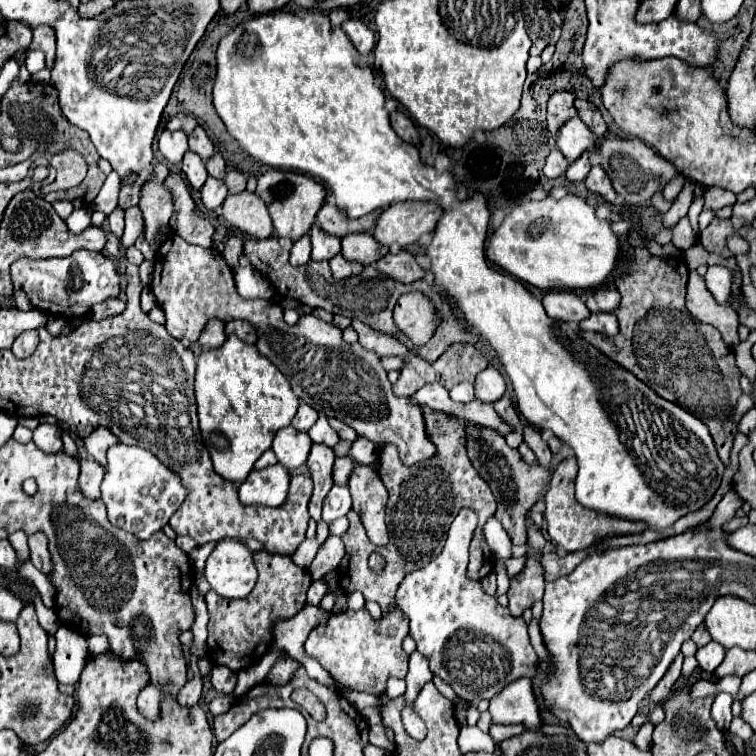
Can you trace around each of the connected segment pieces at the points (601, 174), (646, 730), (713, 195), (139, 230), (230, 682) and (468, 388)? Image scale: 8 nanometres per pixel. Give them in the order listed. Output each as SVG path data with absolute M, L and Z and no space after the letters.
M595 165L595 167L591 169L591 175L587 175L585 187L587 187L587 191L591 191L591 193L595 193L595 195L601 195L607 203L613 203L615 197L617 197L617 193L615 193L613 187L611 187L611 181L609 181L607 173L605 173L599 165Z
M651 723L643 725L643 727L639 729L639 733L635 735L633 745L639 747L639 749L649 749L649 745L651 745L651 733L653 733L653 725L651 725Z
M707 187L704 191L704 198L703 209L711 209L711 211L727 207L727 205L735 205L735 195L719 187Z
M138 206L131 207L125 211L125 229L121 243L125 248L130 247L136 239L144 234L144 221Z
M215 665L211 671L211 685L219 693L233 693L237 681L237 673L233 673L229 667Z
M459 383L457 387L453 387L449 391L449 395L459 401L459 403L467 403L467 401L473 401L475 399L475 391L473 391L473 383Z

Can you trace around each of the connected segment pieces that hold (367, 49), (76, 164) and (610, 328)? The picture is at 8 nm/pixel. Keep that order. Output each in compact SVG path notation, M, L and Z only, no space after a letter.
M349 19L341 25L341 29L347 33L347 37L351 39L351 43L355 45L355 49L361 53L361 55L369 55L375 47L375 33L365 25L361 23L359 19Z
M67 149L54 155L47 156L50 166L56 170L57 179L51 185L43 185L43 193L51 191L67 191L75 185L79 185L87 175L87 163L81 153Z
M591 313L587 319L579 323L583 331L595 331L603 335L615 335L619 331L619 323L615 313Z

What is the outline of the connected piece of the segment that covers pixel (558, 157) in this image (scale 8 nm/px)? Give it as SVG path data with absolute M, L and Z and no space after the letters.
M553 149L553 151L549 153L549 157L547 157L547 161L545 161L543 173L545 173L545 177L553 179L553 177L563 175L567 167L569 167L569 161L561 155L561 151L559 151L559 149Z

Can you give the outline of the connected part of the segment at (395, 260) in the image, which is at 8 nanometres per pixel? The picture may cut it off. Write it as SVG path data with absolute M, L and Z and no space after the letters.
M399 251L395 255L387 253L383 259L377 261L377 269L401 283L413 283L425 277L425 271L417 265L415 257L409 251Z

